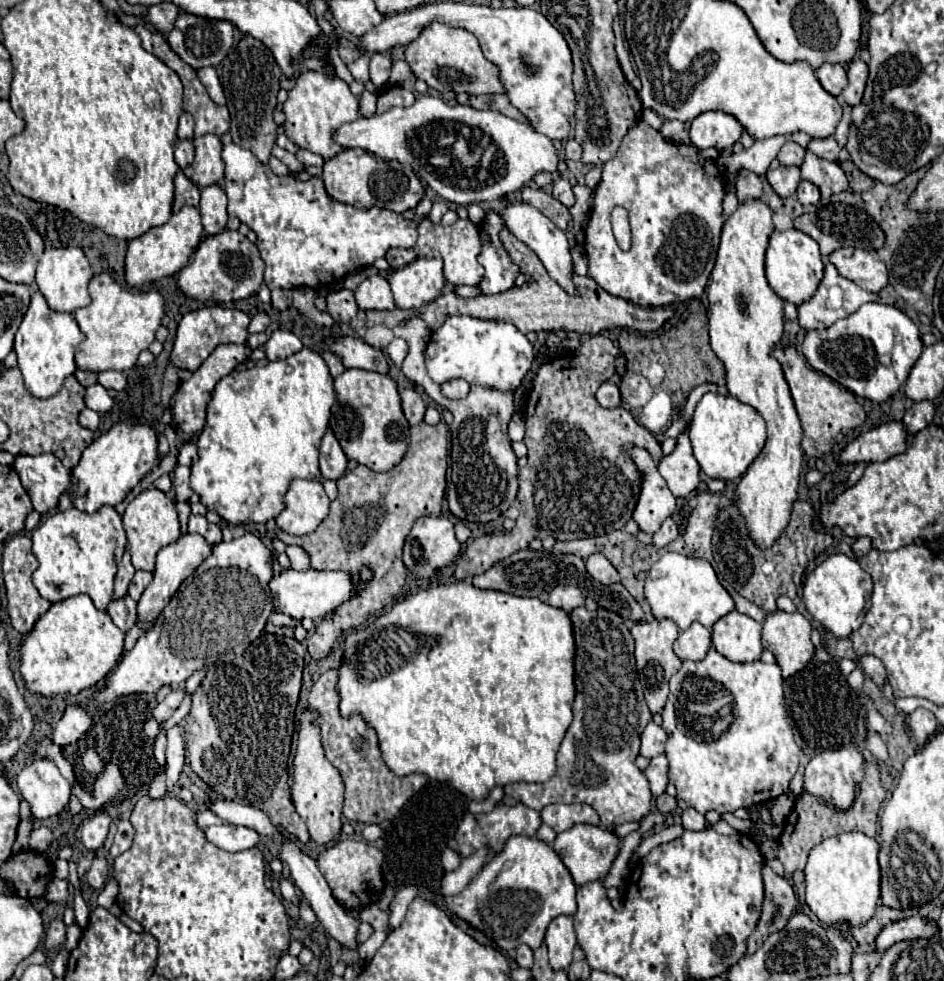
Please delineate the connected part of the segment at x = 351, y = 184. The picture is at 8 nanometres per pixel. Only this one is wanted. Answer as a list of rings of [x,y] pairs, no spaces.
[[[361,148],[343,150],[337,156],[325,160],[321,178],[325,182],[327,192],[335,200],[357,206],[357,208],[381,206],[385,210],[403,214],[407,210],[415,210],[417,204],[425,196],[425,186],[421,184],[421,180],[417,178],[417,174],[411,166],[405,166],[405,164],[393,162],[393,160],[389,160],[389,162],[379,160]]]

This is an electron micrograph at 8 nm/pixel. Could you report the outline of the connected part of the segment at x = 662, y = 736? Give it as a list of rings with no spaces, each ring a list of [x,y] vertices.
[[[651,720],[641,734],[641,756],[655,758],[655,756],[663,754],[665,752],[665,742],[667,742],[665,728]]]

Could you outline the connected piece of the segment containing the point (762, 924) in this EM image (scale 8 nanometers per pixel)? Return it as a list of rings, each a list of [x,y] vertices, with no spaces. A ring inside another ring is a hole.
[[[763,866],[763,882],[765,882],[763,912],[757,922],[757,928],[747,940],[747,954],[757,952],[769,934],[783,930],[785,922],[789,922],[789,918],[797,910],[797,896],[787,878],[777,876],[769,866]]]

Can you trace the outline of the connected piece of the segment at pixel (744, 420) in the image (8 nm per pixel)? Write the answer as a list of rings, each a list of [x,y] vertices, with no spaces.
[[[711,392],[705,394],[697,402],[693,418],[689,422],[689,440],[693,446],[693,456],[709,478],[741,478],[765,446],[765,438],[767,434],[763,418],[751,406],[739,402],[733,396],[719,396]]]

